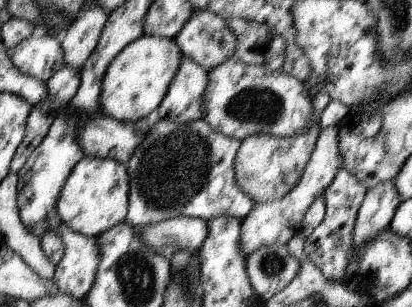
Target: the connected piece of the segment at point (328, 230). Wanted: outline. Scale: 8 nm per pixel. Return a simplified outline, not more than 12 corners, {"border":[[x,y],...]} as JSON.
{"border":[[348,170],[325,189],[305,250],[327,280],[347,275],[368,189]]}

